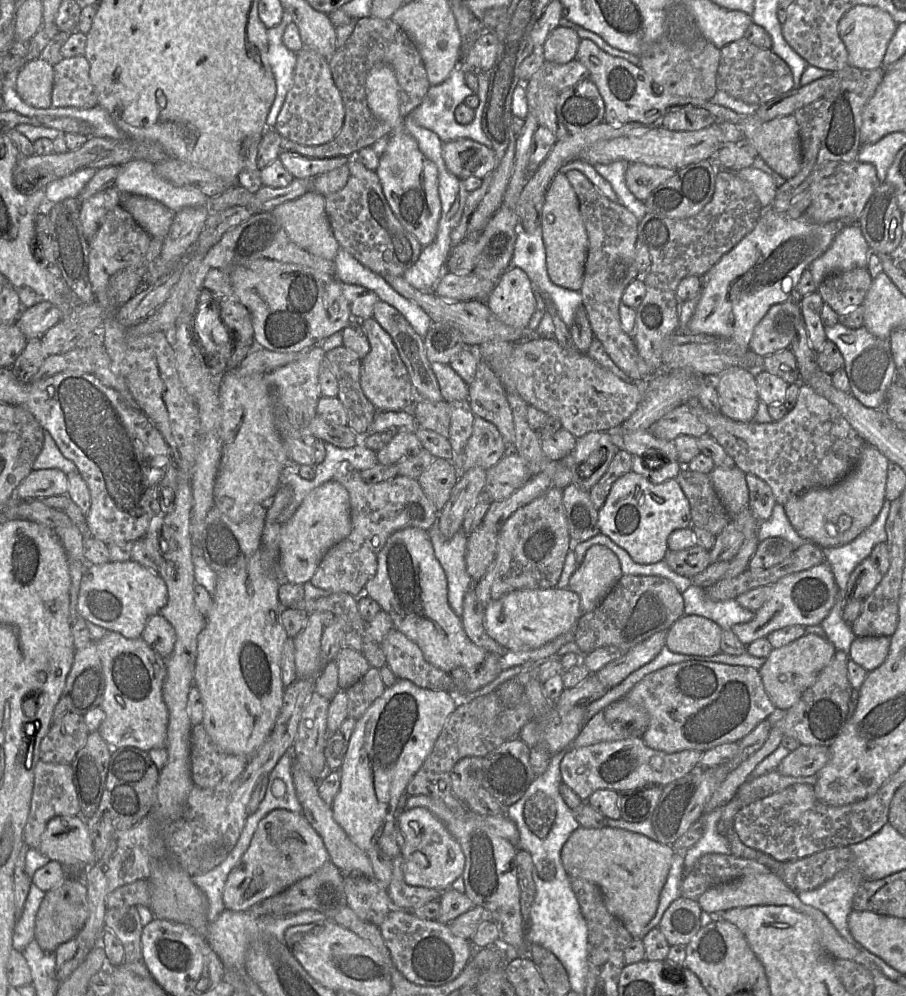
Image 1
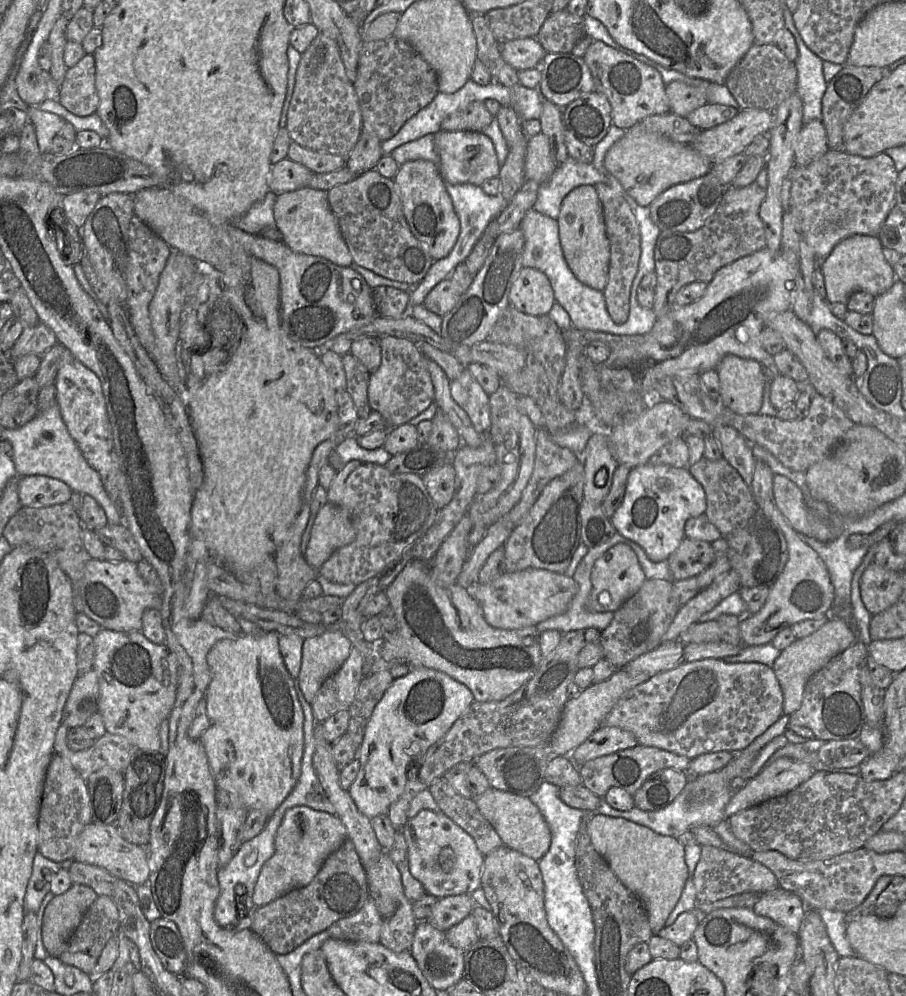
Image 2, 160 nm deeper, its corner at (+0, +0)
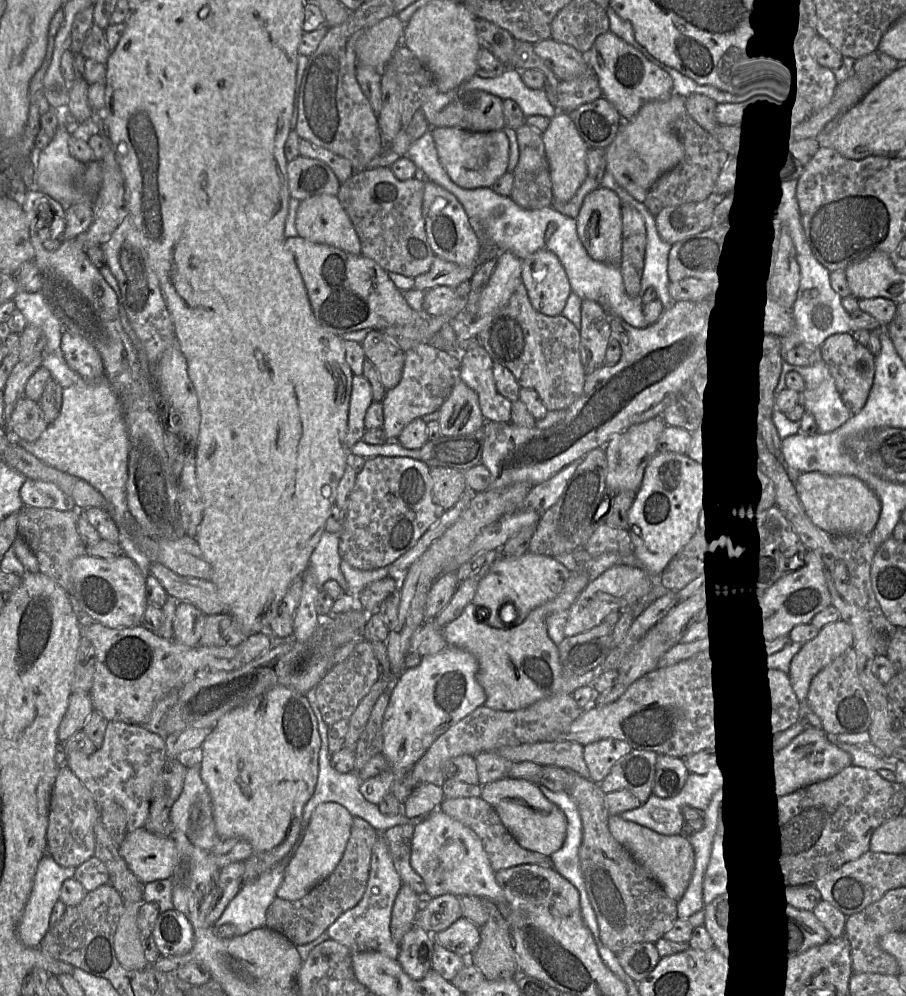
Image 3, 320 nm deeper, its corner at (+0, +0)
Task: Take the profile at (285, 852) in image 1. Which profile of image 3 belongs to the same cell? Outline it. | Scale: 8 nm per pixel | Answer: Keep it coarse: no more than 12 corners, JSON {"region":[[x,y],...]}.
{"region":[[315,808],[276,898],[299,900],[334,871],[353,819]]}

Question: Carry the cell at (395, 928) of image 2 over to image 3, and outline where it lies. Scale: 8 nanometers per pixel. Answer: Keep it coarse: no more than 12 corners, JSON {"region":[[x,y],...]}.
{"region":[[417,922],[399,942],[398,962],[413,979],[432,970],[434,935]]}

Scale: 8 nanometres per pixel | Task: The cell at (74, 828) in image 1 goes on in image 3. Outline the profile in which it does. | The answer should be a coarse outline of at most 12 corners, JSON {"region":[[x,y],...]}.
{"region":[[128,831],[118,851],[142,884],[173,874],[170,836]]}

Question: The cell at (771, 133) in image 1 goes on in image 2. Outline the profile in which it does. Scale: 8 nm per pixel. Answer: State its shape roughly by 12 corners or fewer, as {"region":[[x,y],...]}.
{"region":[[813,120],[795,145],[795,166],[830,151],[825,127]]}

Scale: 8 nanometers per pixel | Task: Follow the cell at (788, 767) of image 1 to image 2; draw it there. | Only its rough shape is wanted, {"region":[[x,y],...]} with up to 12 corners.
{"region":[[858,738],[817,750],[826,771],[859,766],[870,755]]}

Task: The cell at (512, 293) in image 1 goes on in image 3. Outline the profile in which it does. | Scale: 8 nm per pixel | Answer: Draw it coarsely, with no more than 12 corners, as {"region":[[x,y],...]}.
{"region":[[555,253],[522,260],[536,311],[562,314],[572,290]]}

